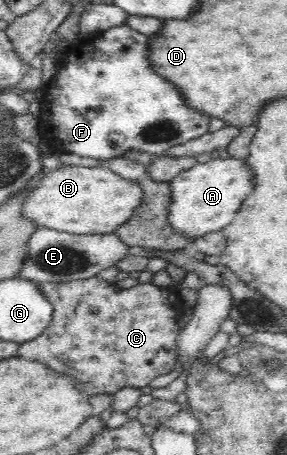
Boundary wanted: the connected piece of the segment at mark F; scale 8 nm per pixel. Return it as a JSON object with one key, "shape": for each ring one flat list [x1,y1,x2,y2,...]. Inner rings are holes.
{"shape":[[127,24,112,26,107,30,102,30,96,37,88,38,81,41,74,41,67,46,65,56,57,62,57,71,52,82,46,86,44,96,41,99,44,109,41,111,39,118,41,137,52,147,53,150,72,153,80,157,99,159,100,161,111,160,122,157,125,152,149,152,150,154,165,154,167,150,181,146,185,142,195,140,209,133,209,117,198,110,187,106,184,98,179,94,174,84,161,78,152,68,151,50,148,48,148,37,141,34,138,30,131,28]]}

